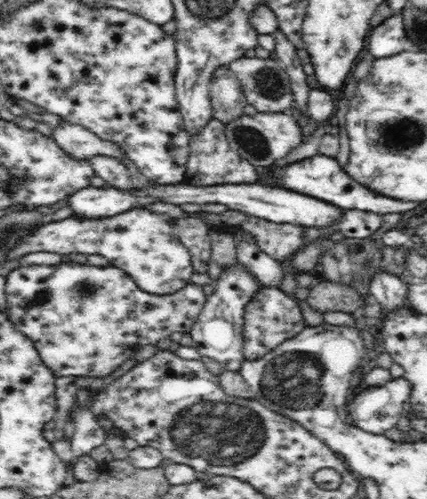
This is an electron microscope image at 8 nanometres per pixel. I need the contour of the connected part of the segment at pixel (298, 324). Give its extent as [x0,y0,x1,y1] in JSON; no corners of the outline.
[244,287,305,361]

